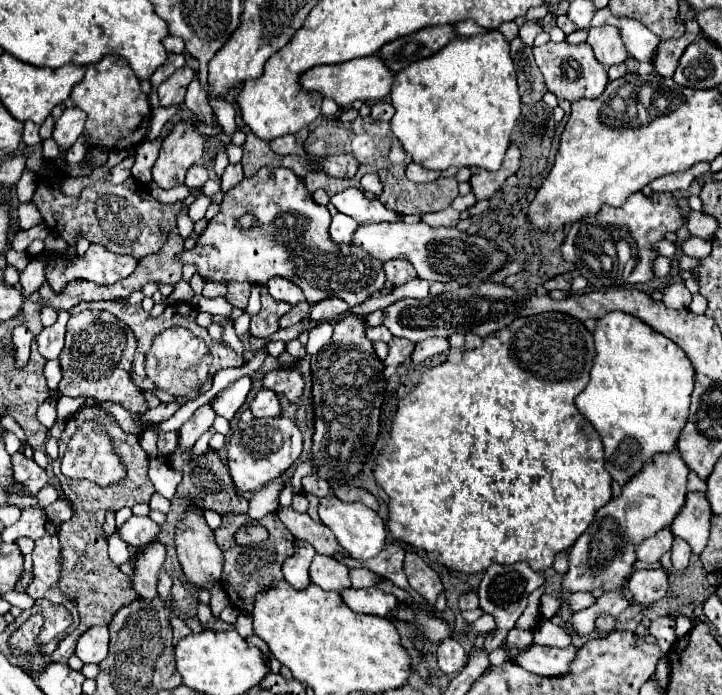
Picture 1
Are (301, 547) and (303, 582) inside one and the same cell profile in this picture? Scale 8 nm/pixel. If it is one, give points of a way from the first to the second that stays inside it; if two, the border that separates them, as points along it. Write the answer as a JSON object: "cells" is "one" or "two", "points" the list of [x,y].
{"cells":"one","points":[[299,565]]}

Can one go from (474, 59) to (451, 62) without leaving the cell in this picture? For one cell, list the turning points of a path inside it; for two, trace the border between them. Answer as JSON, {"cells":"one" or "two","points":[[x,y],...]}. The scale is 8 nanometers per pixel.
{"cells":"one","points":[[462,61]]}

